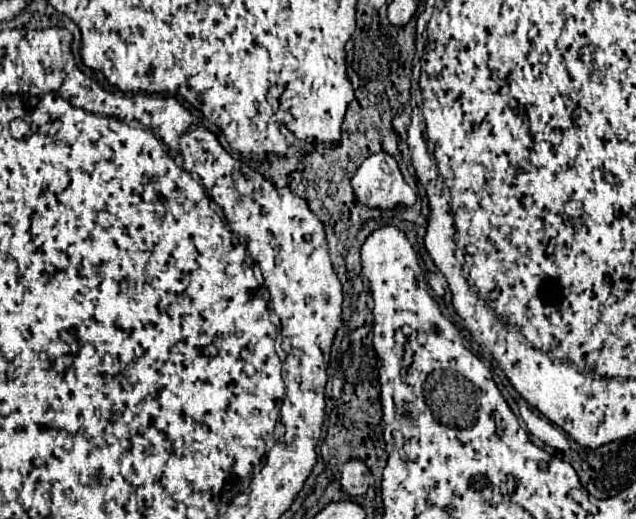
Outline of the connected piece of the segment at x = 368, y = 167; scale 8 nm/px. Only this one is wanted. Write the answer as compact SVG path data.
M379 152L369 156L351 180L357 200L371 208L389 210L399 204L413 206L417 196L403 180L403 174L393 156Z

